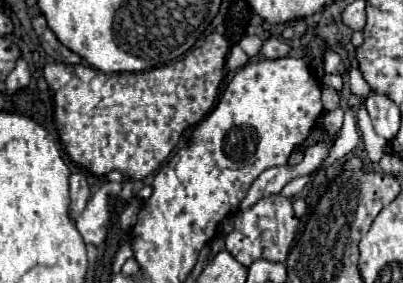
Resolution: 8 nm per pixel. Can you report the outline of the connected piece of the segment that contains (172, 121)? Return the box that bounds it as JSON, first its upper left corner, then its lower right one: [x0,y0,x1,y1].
[44,34,230,182]

